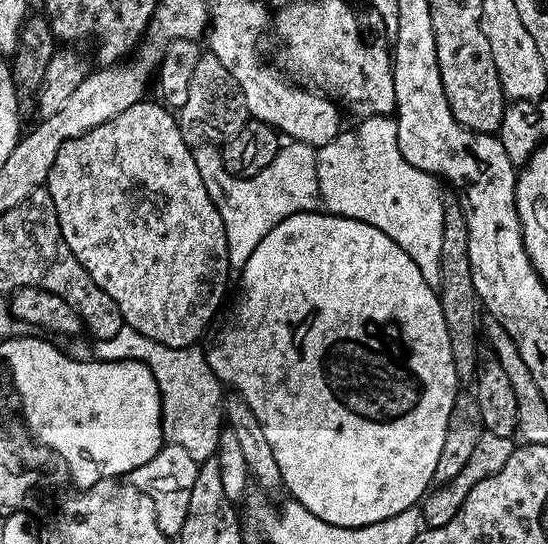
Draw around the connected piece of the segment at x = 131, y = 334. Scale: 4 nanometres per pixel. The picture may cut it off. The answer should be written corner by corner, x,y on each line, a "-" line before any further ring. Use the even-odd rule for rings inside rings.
127,326
114,334
114,338
96,340
94,346
95,359
140,360
151,370
160,391
160,418
164,422
164,438
167,443
182,446
182,450
186,450
186,454
198,462
215,457
220,429
225,423
225,393
220,379
214,370
210,370
207,355
201,349
199,352
199,347
162,346

